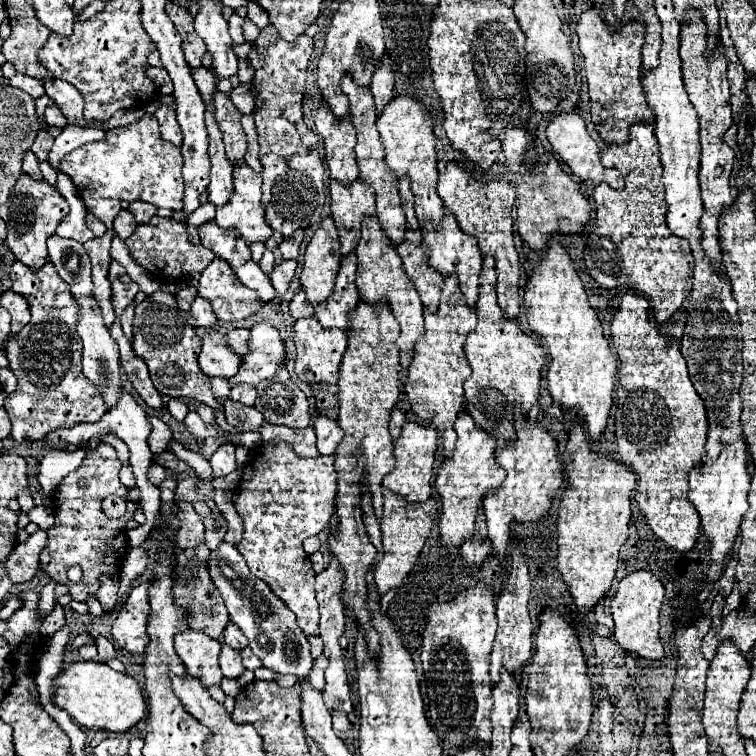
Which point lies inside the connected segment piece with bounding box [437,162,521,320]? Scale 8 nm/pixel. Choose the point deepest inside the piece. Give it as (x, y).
(483, 209)

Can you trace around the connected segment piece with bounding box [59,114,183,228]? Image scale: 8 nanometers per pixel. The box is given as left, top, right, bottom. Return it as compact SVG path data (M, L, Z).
M145 114L141 120L119 126L107 132L105 140L89 142L75 148L63 162L59 170L65 172L73 184L87 210L93 212L107 228L111 228L115 216L119 214L119 202L149 202L157 208L169 208L173 212L183 208L183 178L181 178L183 156L173 144L167 144L161 134L153 114Z

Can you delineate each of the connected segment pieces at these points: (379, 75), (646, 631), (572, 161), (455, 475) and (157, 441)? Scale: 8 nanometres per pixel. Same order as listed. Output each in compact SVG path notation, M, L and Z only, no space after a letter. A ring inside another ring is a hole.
M387 56L377 66L369 90L373 92L375 106L377 106L377 116L379 116L381 110L385 108L385 104L389 104L391 98L393 98L393 70L391 70L391 60Z
M631 572L619 582L617 594L611 600L611 616L615 622L615 638L627 652L653 660L663 658L663 644L659 640L659 610L663 594L663 584L651 572Z
M561 114L557 118L553 118L547 126L547 140L553 148L553 152L559 154L559 158L569 166L571 174L575 174L579 180L591 180L595 184L601 184L601 182L607 182L611 188L615 190L621 190L625 186L625 180L621 176L619 170L615 168L603 168L599 158L601 158L601 150L597 146L597 142L589 136L587 132L587 126L585 126L585 120L577 114Z
M461 414L455 422L457 446L453 458L445 460L439 468L435 486L441 496L441 520L439 520L439 544L441 548L459 548L473 536L479 504L489 492L495 492L505 478L505 470L495 462L495 438L485 434L469 414Z
M147 414L147 420L153 426L151 434L149 434L149 448L153 454L161 454L167 450L167 444L171 440L171 428L163 420L159 420L157 416Z

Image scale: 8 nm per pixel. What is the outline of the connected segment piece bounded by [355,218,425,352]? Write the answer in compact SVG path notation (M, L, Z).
M365 218L363 220L361 240L355 248L355 254L357 254L357 260L359 260L355 284L357 284L361 300L365 300L367 304L375 304L375 306L377 306L377 302L387 300L393 316L401 324L401 334L397 338L397 348L399 348L399 352L411 352L415 348L415 340L419 340L419 336L423 336L423 332L425 332L423 304L419 300L419 294L417 294L415 286L409 282L407 274L403 272L401 258L399 258L397 250L383 236L383 230L381 230L377 218Z

